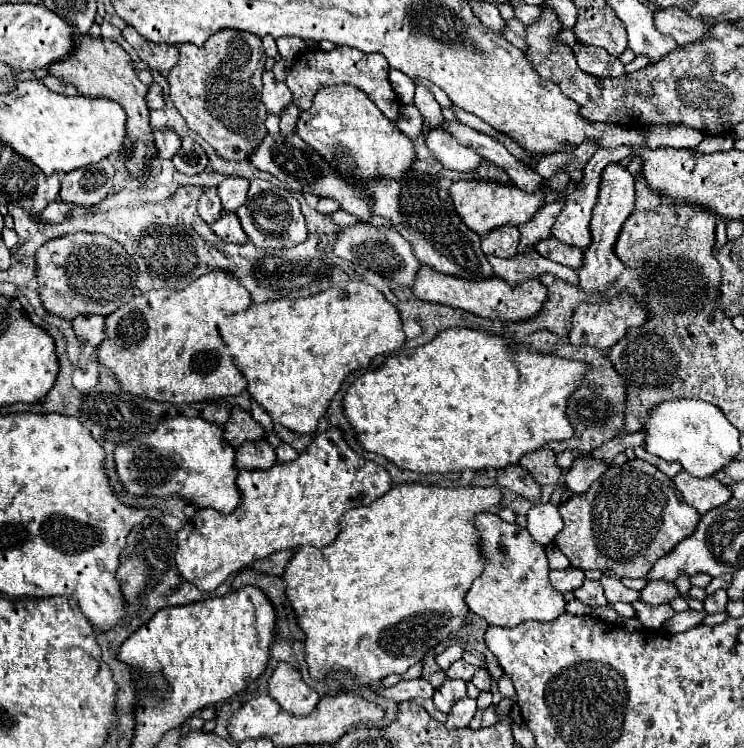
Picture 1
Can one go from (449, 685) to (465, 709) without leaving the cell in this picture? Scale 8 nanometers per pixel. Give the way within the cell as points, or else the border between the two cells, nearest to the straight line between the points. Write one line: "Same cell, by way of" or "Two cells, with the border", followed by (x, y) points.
Two cells, with the border (447, 713), (450, 713), (452, 706), (454, 706), (454, 704), (458, 702), (458, 700), (463, 700), (467, 695)

